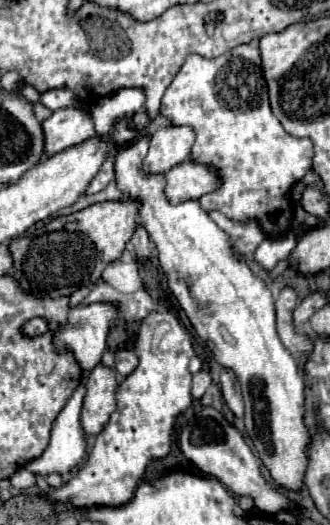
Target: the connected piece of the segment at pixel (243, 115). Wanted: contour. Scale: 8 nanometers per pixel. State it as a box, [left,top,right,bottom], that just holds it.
[160,45,314,237]

